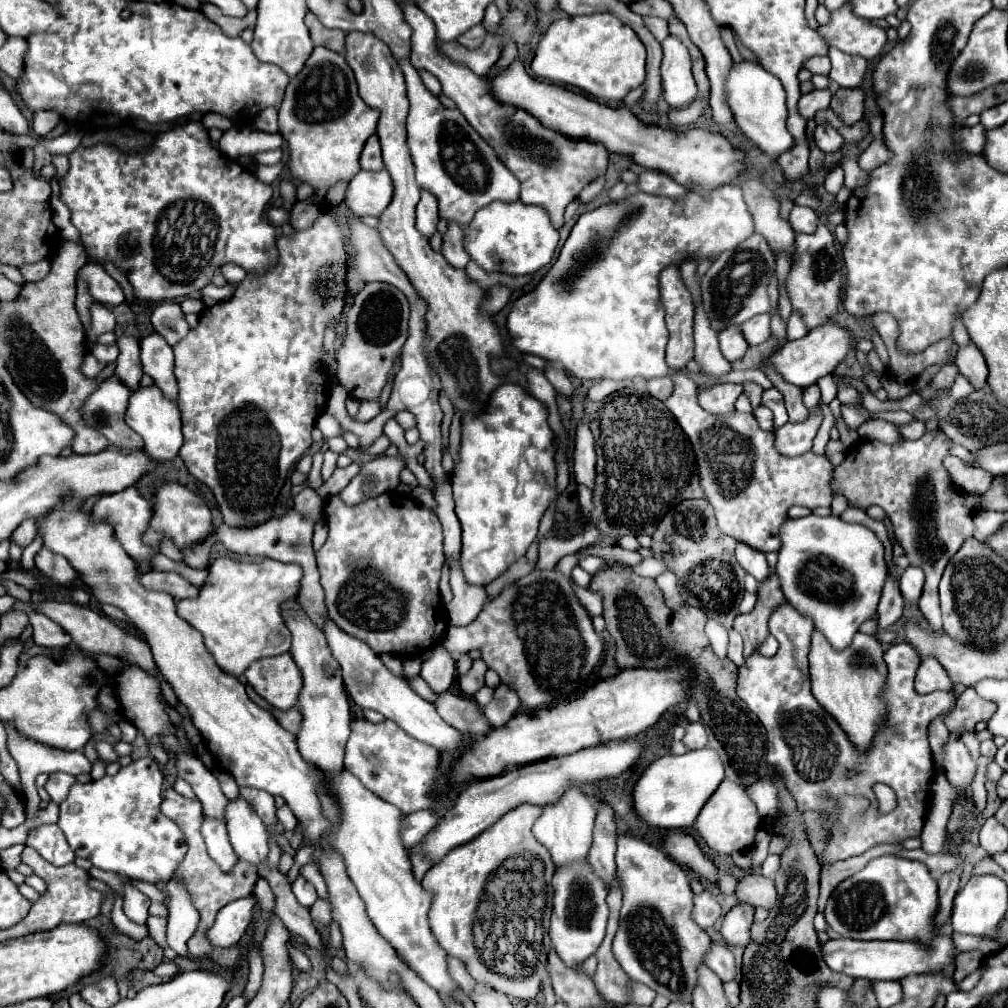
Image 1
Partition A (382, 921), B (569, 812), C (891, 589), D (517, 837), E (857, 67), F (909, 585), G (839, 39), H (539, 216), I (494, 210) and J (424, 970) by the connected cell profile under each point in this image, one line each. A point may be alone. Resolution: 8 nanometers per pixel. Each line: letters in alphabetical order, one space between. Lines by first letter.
A J
B
C
D
E
F
G
H I

